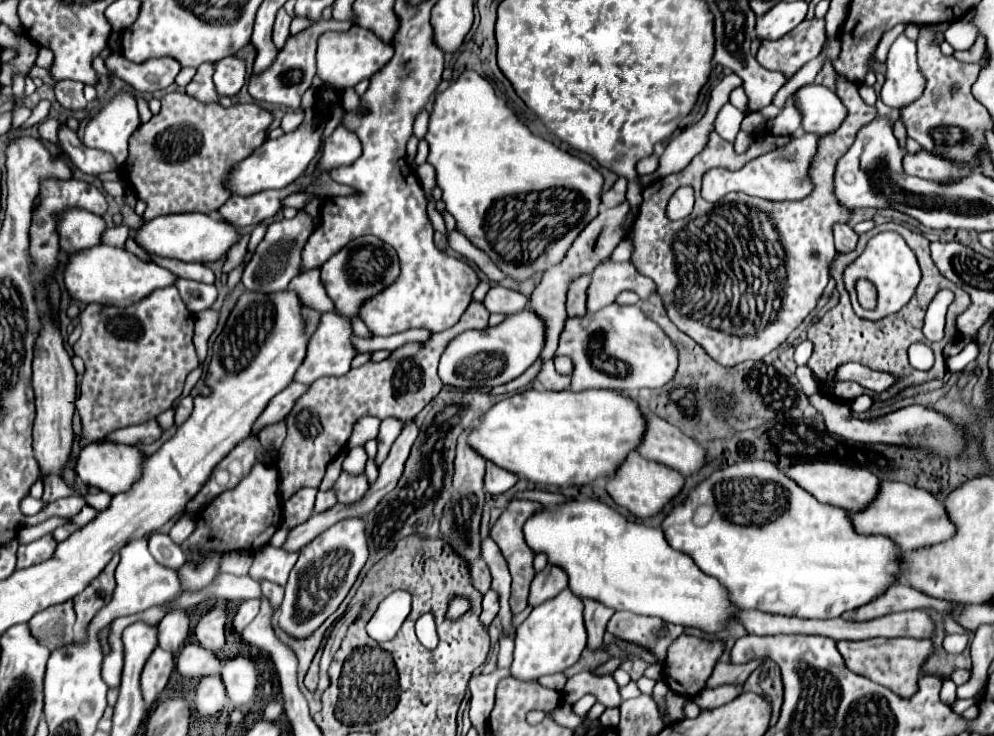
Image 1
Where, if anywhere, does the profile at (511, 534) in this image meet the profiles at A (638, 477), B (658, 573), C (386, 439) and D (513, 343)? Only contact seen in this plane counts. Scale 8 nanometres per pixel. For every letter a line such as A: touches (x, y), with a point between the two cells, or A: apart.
A: apart
B: touches (522, 532)
C: apart
D: apart

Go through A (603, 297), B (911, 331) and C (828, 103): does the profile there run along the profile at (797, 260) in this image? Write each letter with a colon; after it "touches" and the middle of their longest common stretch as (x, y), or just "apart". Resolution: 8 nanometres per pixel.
A: touches (644, 274)
B: touches (828, 267)
C: touches (843, 119)

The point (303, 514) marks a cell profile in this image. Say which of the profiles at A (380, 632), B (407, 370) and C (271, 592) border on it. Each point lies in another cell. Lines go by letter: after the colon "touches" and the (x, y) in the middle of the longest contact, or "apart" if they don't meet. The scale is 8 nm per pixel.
A: apart
B: touches (297, 491)
C: apart

